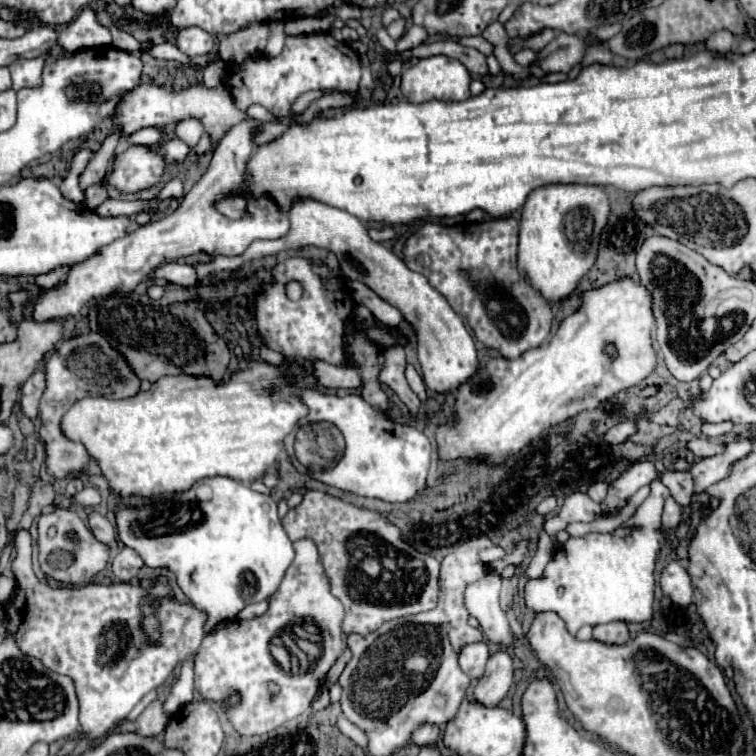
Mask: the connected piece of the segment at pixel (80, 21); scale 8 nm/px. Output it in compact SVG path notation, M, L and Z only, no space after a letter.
M87 7L77 15L75 21L59 29L57 45L67 53L87 47L103 47L111 45L111 33L97 21L95 11Z

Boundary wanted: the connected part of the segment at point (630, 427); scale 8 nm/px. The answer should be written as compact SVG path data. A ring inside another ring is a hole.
M623 421L615 427L611 427L607 433L603 433L603 441L609 443L609 445L619 445L619 443L625 443L631 433L635 431L635 423L633 421Z

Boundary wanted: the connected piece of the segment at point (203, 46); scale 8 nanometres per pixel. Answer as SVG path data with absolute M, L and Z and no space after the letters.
M187 27L187 29L181 29L179 35L177 35L177 41L175 45L191 55L191 57L197 57L197 55L207 55L211 51L215 51L215 39L213 35L209 35L207 31L199 29L199 27Z

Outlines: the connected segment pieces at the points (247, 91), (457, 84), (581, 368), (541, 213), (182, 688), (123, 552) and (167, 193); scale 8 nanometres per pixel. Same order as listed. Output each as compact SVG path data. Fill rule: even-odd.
M329 33L297 35L285 39L285 49L279 57L253 57L239 67L227 67L227 87L231 89L235 105L247 109L253 103L267 107L277 117L287 117L291 105L301 93L313 89L341 89L353 93L359 87L361 61L355 49L333 39Z
M425 57L419 59L415 65L407 65L403 71L403 79L401 79L401 93L411 101L411 103L423 103L423 101L465 101L471 97L469 91L469 81L471 75L467 73L467 69L449 57Z
M621 279L609 283L605 287L587 291L581 297L581 307L577 313L567 317L561 325L557 335L551 339L549 345L529 349L519 359L507 361L503 357L491 359L475 379L467 381L459 387L457 395L457 411L459 421L455 425L439 427L437 441L439 441L439 455L445 459L457 457L485 457L491 465L503 463L509 455L519 453L527 443L539 437L545 429L575 417L583 409L593 409L601 401L607 401L617 391L629 389L643 381L657 363L657 355L653 349L653 327L655 319L651 313L651 297L635 279ZM605 343L617 347L617 359L609 359L603 353Z
M547 185L535 189L521 215L519 273L539 289L547 301L567 299L591 271L599 255L599 237L609 217L609 199L599 185Z
M185 659L183 661L183 667L181 667L181 675L173 683L171 693L169 693L167 701L165 701L165 711L173 715L183 705L191 703L193 697L195 697L195 687L193 687L193 661L191 659Z
M121 547L119 551L115 551L113 555L113 573L119 581L133 581L137 579L139 571L143 567L143 559L129 547Z
M173 178L164 185L157 199L151 199L148 201L161 202L167 198L178 199L178 198L181 198L183 194L184 194L184 188L183 188L182 182L177 178Z

